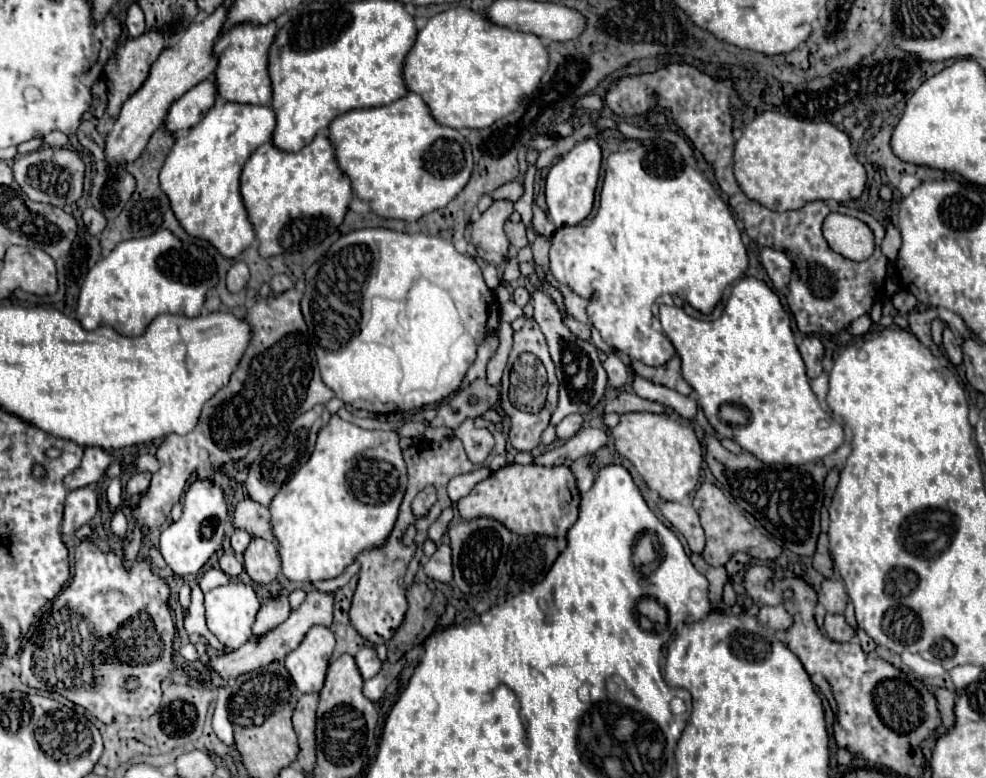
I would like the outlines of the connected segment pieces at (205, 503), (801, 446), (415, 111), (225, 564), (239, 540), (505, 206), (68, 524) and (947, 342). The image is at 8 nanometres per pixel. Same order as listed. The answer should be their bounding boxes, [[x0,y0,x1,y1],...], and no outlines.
[[161,481,227,575],[659,277,843,465],[329,93,473,221],[219,555,243,577],[231,529,251,561],[471,201,513,265],[63,487,97,535],[943,329,963,365]]

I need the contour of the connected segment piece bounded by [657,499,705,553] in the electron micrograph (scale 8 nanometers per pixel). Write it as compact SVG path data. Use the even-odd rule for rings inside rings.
M657 499L657 507L663 513L663 517L687 539L689 549L693 553L701 553L705 545L705 537L703 537L703 529L699 523L699 515L695 513L691 501Z

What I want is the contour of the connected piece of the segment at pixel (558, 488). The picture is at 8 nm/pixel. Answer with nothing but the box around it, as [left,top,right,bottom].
[457,465,579,537]

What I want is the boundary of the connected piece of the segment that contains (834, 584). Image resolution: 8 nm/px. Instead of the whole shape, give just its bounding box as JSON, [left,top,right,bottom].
[819,579,847,613]

